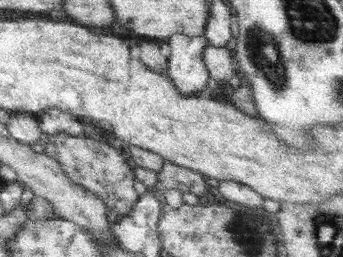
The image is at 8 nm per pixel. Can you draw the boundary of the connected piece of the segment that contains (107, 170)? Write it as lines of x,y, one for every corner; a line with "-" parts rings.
70,134
50,135
46,152
61,161
64,171
79,184
94,192
96,197
104,199
106,207
114,209
124,219
138,201
134,182
133,166
124,158
124,154
106,142
96,141
90,137

